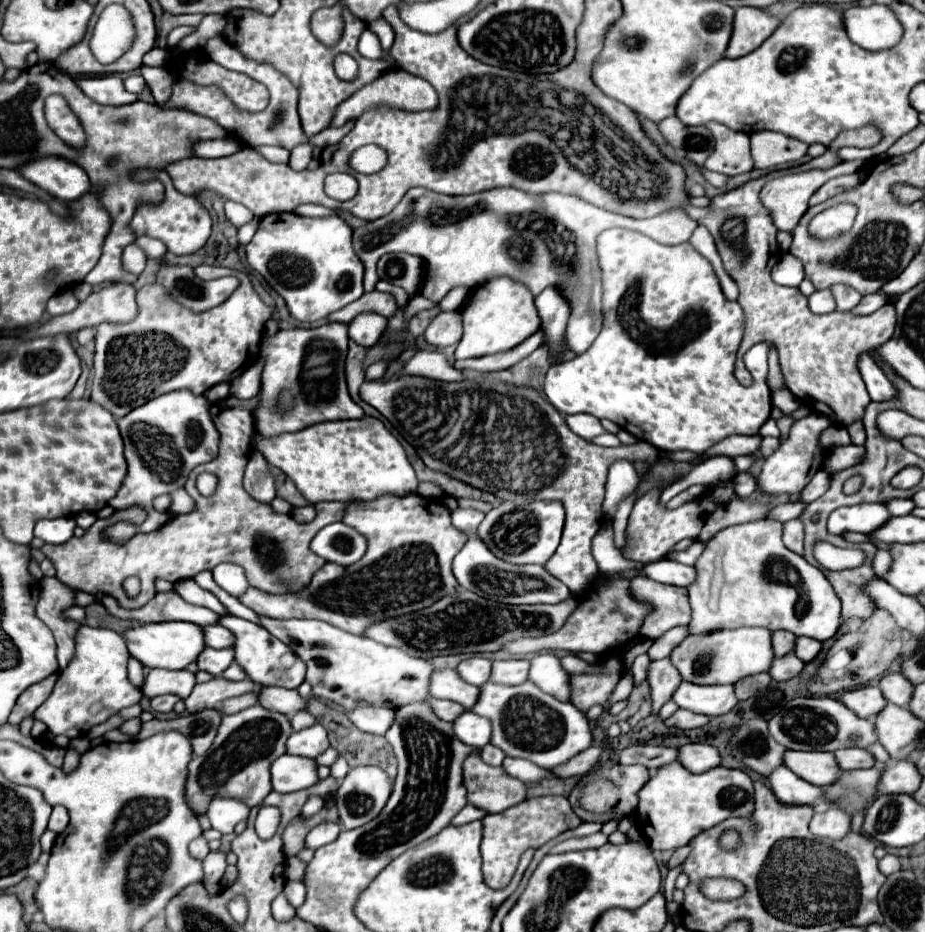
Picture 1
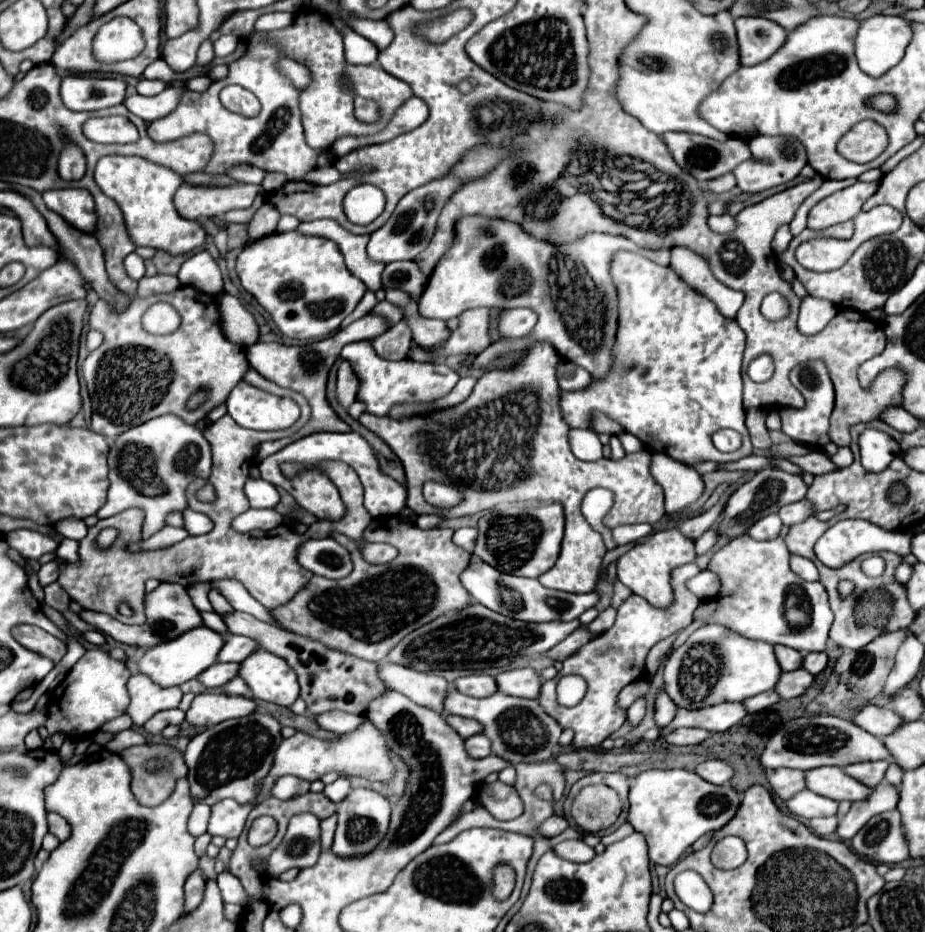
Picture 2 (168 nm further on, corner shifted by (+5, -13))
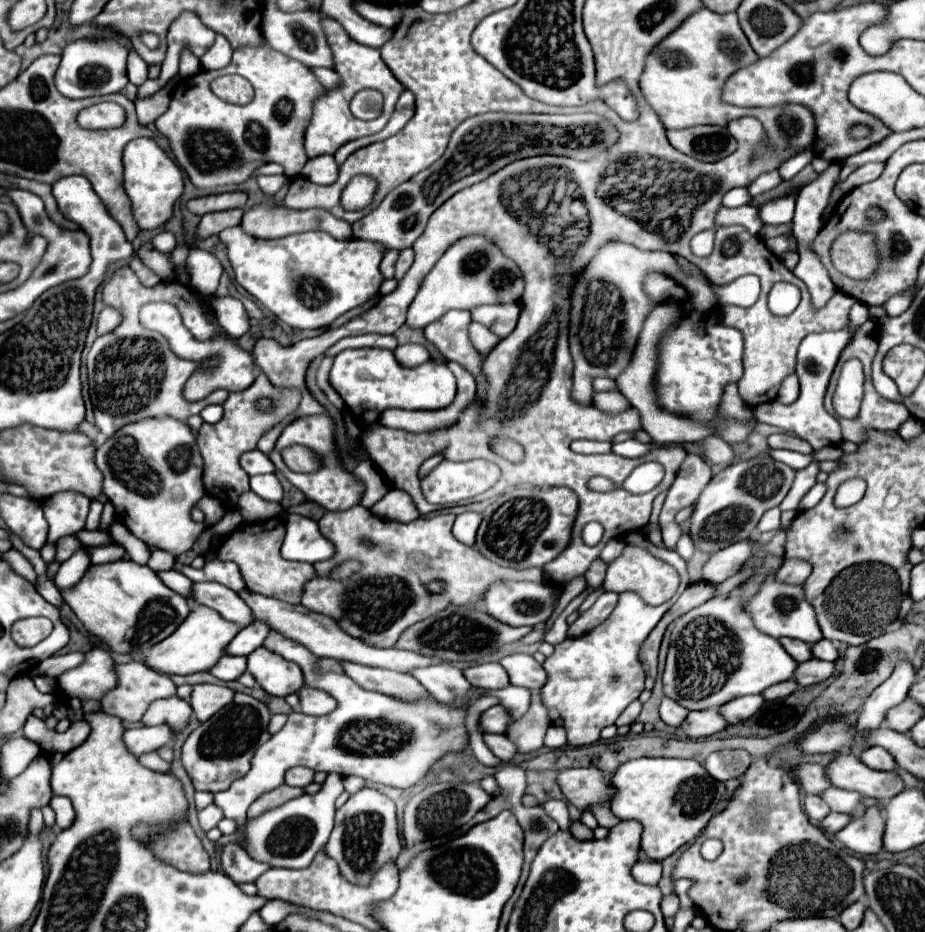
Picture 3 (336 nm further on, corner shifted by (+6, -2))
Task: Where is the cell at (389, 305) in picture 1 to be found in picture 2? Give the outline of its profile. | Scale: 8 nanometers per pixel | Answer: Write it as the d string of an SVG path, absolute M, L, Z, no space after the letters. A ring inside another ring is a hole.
M383 300L379 302L369 314L375 314L375 316L383 316L387 322L389 322L389 328L395 326L399 320L401 320L401 310L397 310L397 306L393 306L391 302Z

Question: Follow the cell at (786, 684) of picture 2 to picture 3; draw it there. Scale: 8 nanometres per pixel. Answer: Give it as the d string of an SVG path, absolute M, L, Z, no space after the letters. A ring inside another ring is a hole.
M810 659L810 661L800 663L800 667L796 669L796 675L794 675L794 681L802 687L808 687L808 685L826 681L828 677L834 675L834 671L836 671L834 663L820 661L820 659Z

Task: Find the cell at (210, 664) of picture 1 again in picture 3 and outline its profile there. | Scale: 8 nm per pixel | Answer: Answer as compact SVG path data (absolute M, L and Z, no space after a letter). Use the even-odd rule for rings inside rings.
M224 655L216 667L212 667L212 675L222 679L222 681L234 681L238 679L242 673L246 671L246 657L232 657L232 655Z

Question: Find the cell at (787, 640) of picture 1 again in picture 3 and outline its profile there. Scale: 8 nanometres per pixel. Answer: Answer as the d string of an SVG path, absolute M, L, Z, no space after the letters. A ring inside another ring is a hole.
M782 637L780 643L782 643L782 647L784 647L798 663L804 663L804 661L812 659L812 649L810 649L808 643L798 641L798 639L788 639L788 637Z

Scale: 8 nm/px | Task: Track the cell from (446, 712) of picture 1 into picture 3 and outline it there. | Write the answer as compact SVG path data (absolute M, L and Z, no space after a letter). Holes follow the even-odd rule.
M502 705L490 707L490 709L484 711L482 717L480 717L480 725L482 725L482 729L484 729L486 733L506 735L510 723L512 723L512 717L510 717L510 713L508 713Z

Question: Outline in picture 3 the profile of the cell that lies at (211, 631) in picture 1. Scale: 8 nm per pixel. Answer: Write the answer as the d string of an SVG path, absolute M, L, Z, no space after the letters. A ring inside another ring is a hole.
M252 623L244 629L240 629L240 633L228 643L226 653L228 655L250 655L254 649L262 647L264 639L268 637L268 627L264 627L264 623Z

